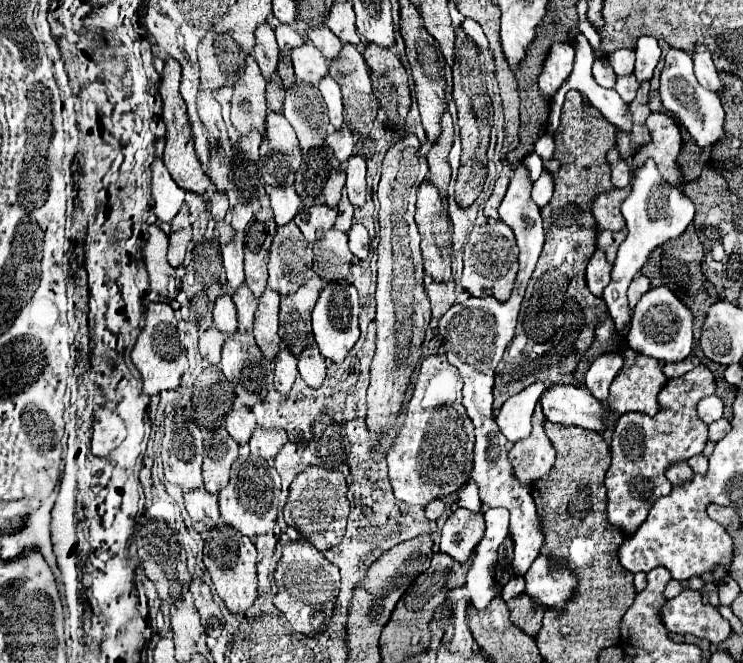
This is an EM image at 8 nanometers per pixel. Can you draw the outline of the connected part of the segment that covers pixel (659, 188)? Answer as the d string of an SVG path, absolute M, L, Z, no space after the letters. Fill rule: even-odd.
M645 162L645 166L641 166L635 172L631 188L633 188L631 196L621 206L621 214L627 222L629 232L627 232L625 242L617 250L617 258L615 258L615 264L613 264L613 270L611 270L611 282L603 290L603 300L607 302L609 316L613 318L613 322L617 324L621 334L627 334L629 328L631 328L631 314L627 312L627 294L625 294L631 280L647 264L653 248L659 248L661 244L681 236L681 232L685 232L685 228L691 224L693 214L695 214L693 202L679 188L669 186L659 176L657 166L653 162Z

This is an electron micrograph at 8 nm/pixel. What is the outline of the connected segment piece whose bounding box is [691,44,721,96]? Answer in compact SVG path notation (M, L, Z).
M697 44L697 48L693 50L693 62L695 62L695 76L699 80L699 84L703 84L707 90L717 92L721 96L721 78L717 74L717 68L711 60L711 54L707 48L703 48L701 44Z

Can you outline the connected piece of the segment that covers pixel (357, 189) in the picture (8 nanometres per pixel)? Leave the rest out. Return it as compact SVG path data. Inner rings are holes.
M351 156L347 162L347 196L355 208L361 208L365 204L365 174L365 158Z

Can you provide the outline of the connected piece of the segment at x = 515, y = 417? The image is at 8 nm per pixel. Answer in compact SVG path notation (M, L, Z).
M541 382L528 386L523 392L509 398L501 406L499 412L495 412L497 424L509 442L517 442L517 440L529 436L531 416L533 416L535 404L539 402L543 390L545 390L545 384L541 384Z

